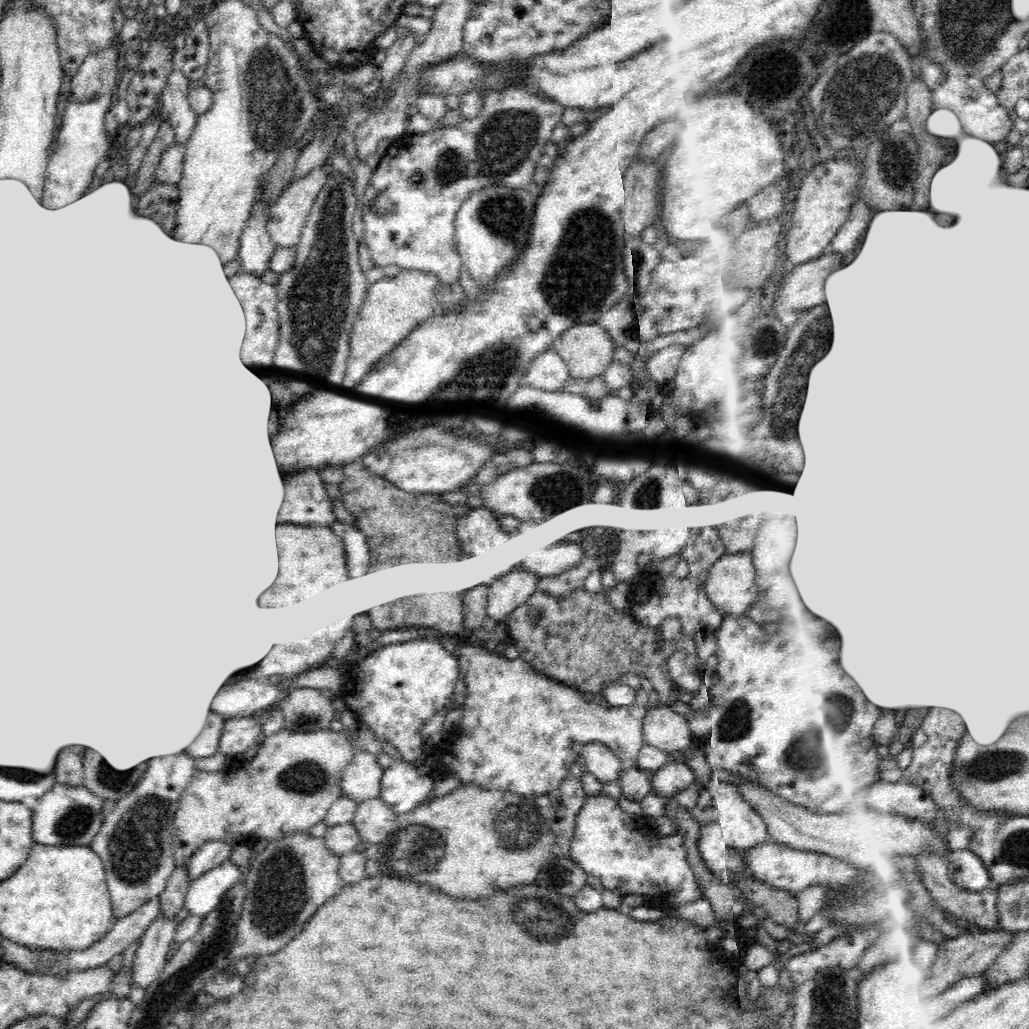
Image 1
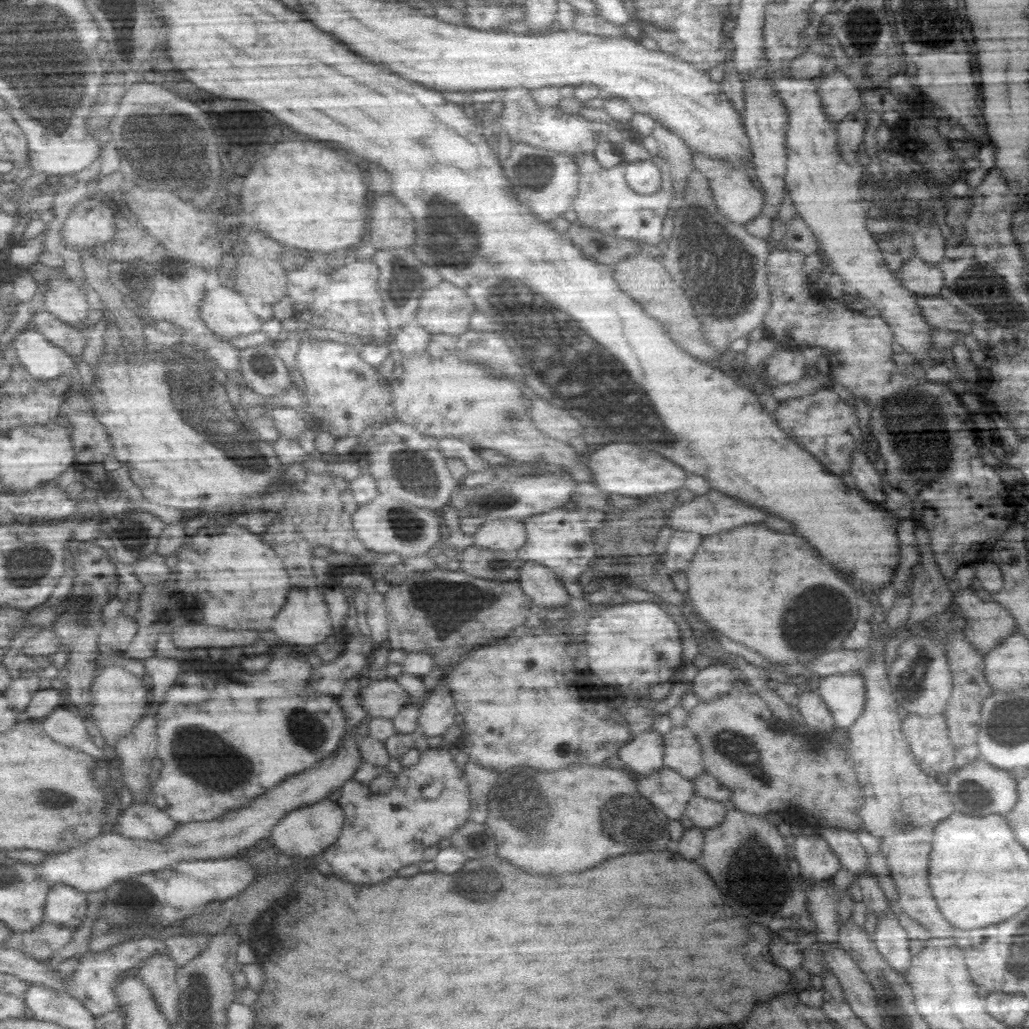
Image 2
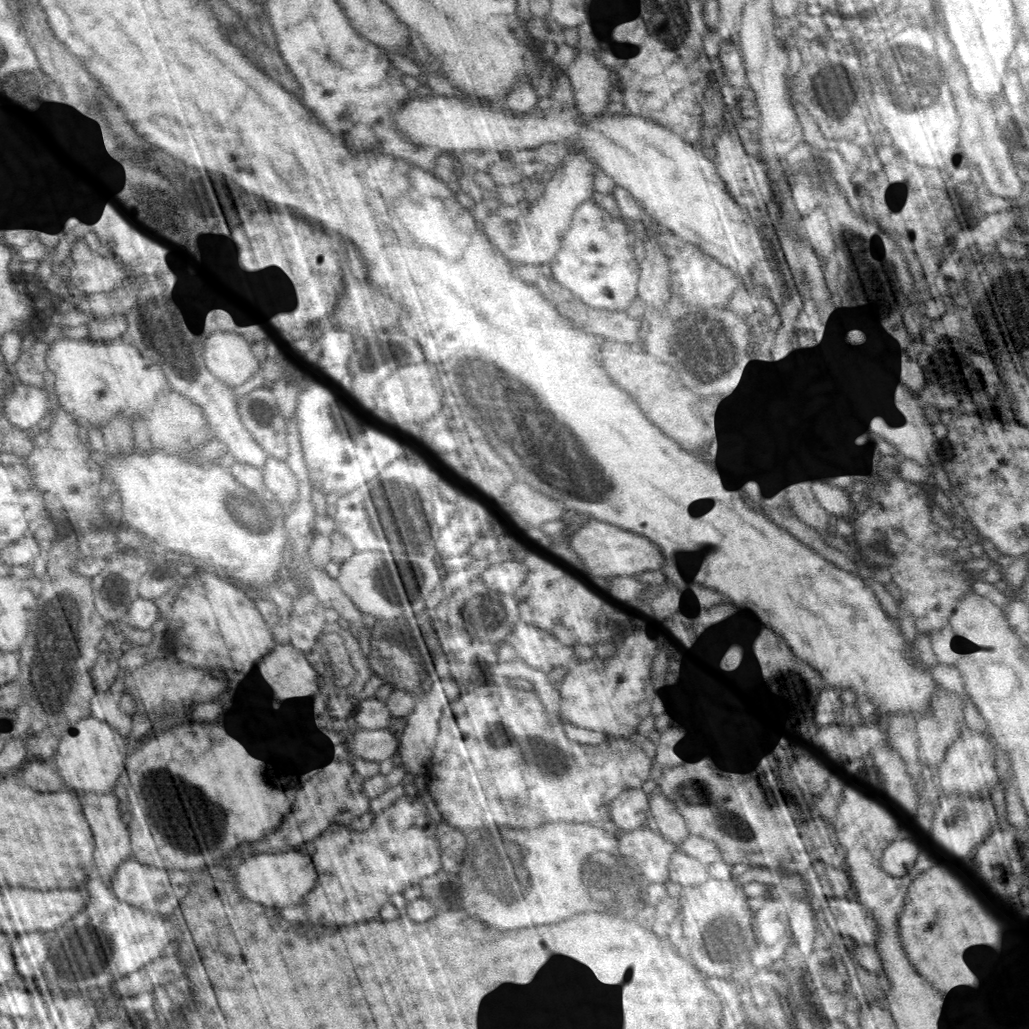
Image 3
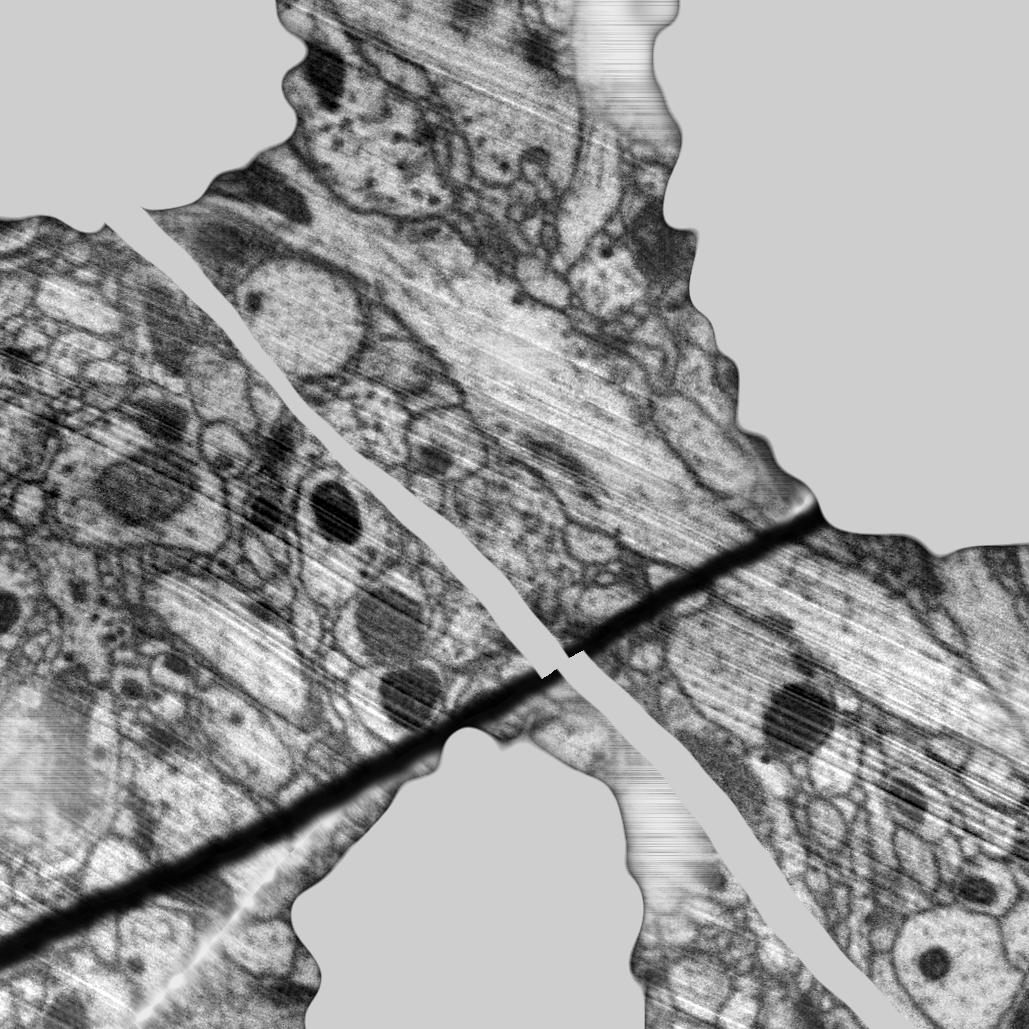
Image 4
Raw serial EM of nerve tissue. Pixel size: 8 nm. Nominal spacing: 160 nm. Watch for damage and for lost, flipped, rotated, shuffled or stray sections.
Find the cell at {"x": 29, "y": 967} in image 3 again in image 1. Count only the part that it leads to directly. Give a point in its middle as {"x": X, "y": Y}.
{"x": 966, "y": 869}

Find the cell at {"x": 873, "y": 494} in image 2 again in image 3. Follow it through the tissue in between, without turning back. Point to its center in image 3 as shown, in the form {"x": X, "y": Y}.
{"x": 798, "y": 495}

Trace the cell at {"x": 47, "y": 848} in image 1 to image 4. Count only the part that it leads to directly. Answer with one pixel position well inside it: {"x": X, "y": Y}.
{"x": 952, "y": 965}

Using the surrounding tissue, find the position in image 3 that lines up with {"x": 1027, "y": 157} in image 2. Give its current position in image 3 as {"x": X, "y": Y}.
{"x": 1005, "y": 230}

